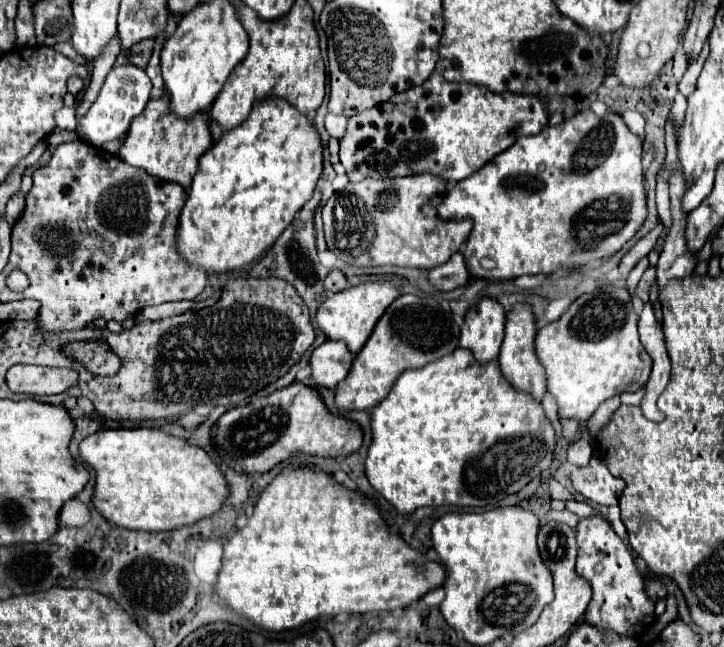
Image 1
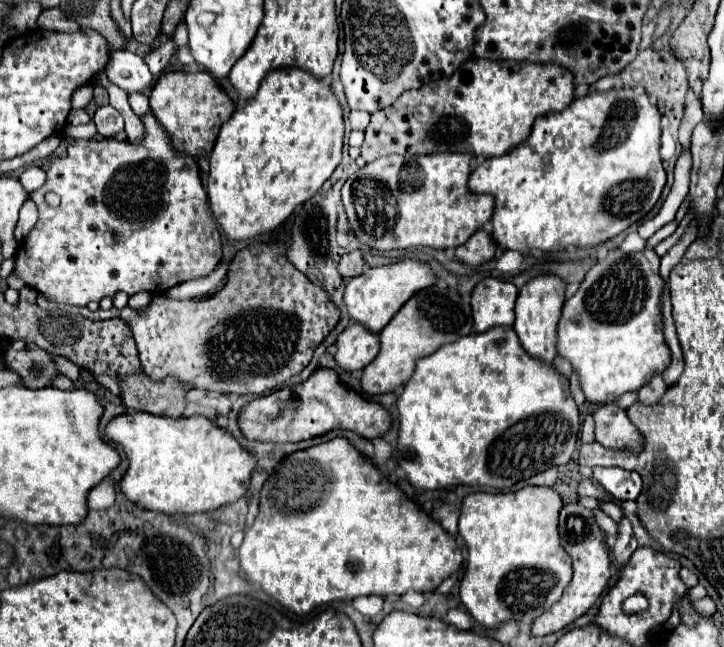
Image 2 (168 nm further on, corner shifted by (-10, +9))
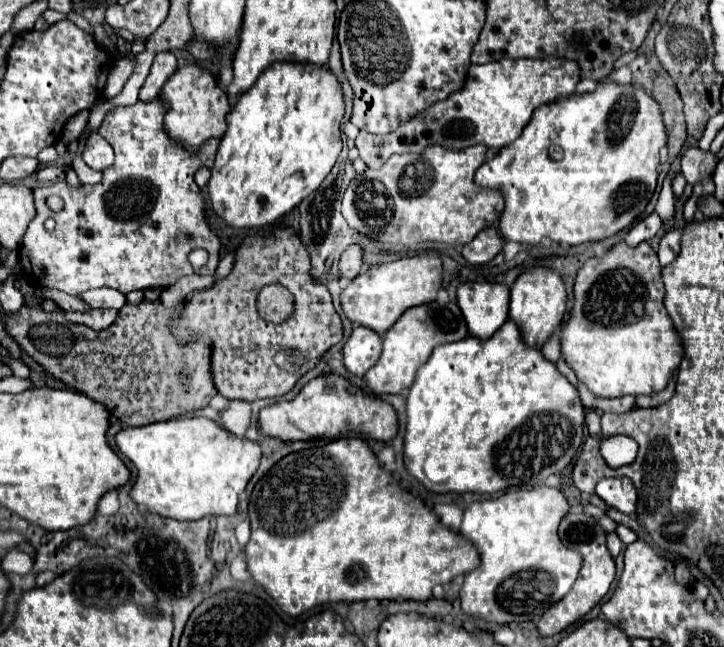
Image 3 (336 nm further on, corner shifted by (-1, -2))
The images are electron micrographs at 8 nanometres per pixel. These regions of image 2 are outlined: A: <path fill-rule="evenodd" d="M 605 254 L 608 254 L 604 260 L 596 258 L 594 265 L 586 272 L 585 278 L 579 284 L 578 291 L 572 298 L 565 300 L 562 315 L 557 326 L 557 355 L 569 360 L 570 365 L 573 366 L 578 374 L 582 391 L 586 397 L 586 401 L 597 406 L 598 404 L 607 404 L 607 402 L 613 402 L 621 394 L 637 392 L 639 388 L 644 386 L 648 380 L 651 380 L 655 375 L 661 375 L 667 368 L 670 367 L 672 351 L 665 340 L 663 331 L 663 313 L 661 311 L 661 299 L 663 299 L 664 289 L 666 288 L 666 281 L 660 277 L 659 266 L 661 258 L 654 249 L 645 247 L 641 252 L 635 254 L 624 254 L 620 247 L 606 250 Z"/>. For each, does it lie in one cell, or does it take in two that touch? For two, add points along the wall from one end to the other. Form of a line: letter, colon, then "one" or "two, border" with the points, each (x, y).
A: one

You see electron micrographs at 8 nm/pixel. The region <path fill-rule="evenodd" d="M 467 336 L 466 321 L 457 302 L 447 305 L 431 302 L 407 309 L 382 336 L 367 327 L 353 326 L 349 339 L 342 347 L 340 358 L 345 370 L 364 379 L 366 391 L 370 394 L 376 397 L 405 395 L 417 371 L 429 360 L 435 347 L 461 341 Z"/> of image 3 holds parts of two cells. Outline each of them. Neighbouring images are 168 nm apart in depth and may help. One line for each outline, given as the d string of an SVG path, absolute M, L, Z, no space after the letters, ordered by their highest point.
M431 302L411 307L382 335L382 352L379 360L362 378L366 391L376 397L407 394L419 368L429 360L438 345L461 341L469 336L463 312L457 302L447 305Z
M353 326L344 344L340 358L345 370L356 377L365 376L377 363L382 352L382 336L363 326Z

